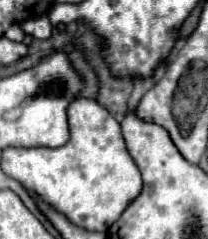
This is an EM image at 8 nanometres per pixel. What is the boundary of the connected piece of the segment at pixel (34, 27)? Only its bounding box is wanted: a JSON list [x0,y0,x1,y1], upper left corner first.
[21,16,53,40]

